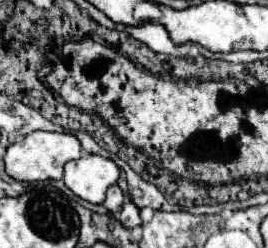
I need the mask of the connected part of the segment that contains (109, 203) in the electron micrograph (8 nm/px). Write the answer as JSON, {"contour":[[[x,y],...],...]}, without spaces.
{"contour":[[[112,185],[106,193],[106,201],[104,201],[104,207],[112,213],[112,217],[118,217],[118,211],[122,207],[122,201],[124,201],[124,195],[120,191],[118,185]]]}

